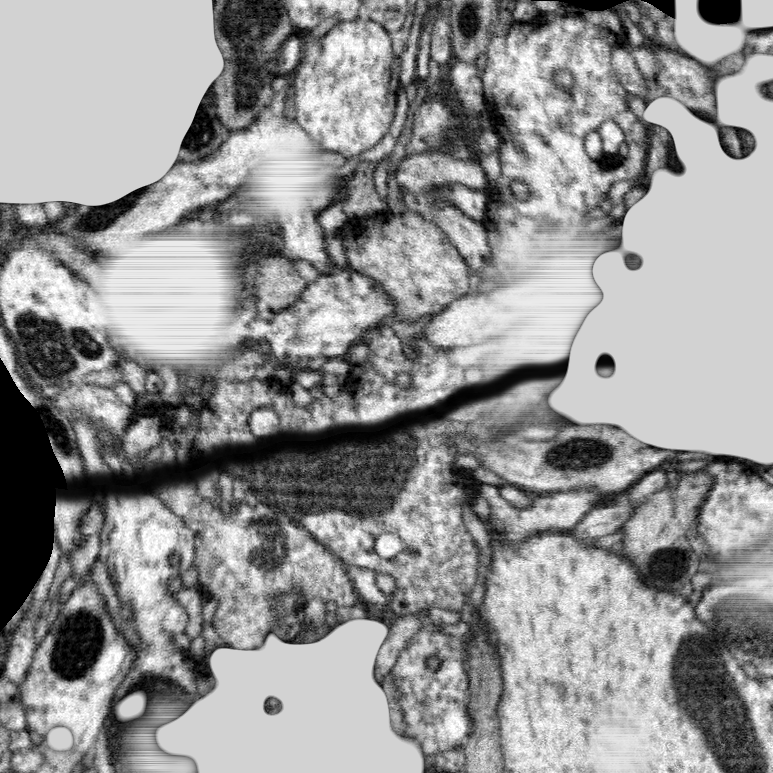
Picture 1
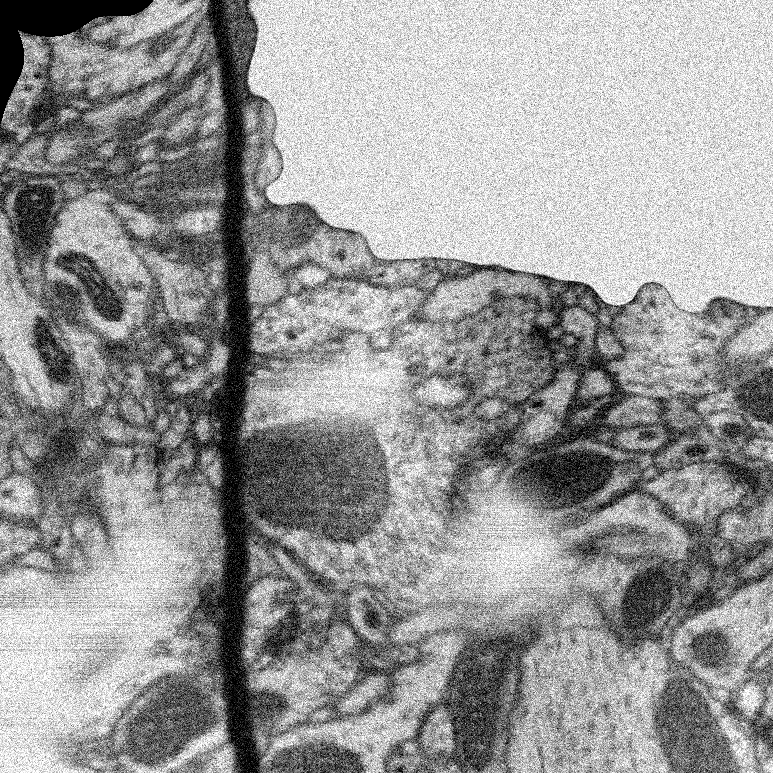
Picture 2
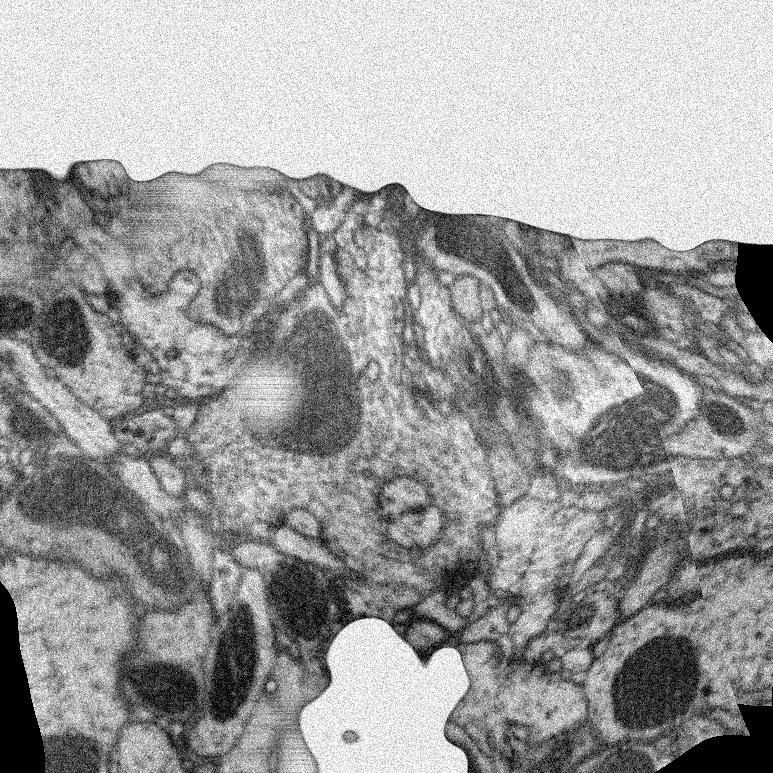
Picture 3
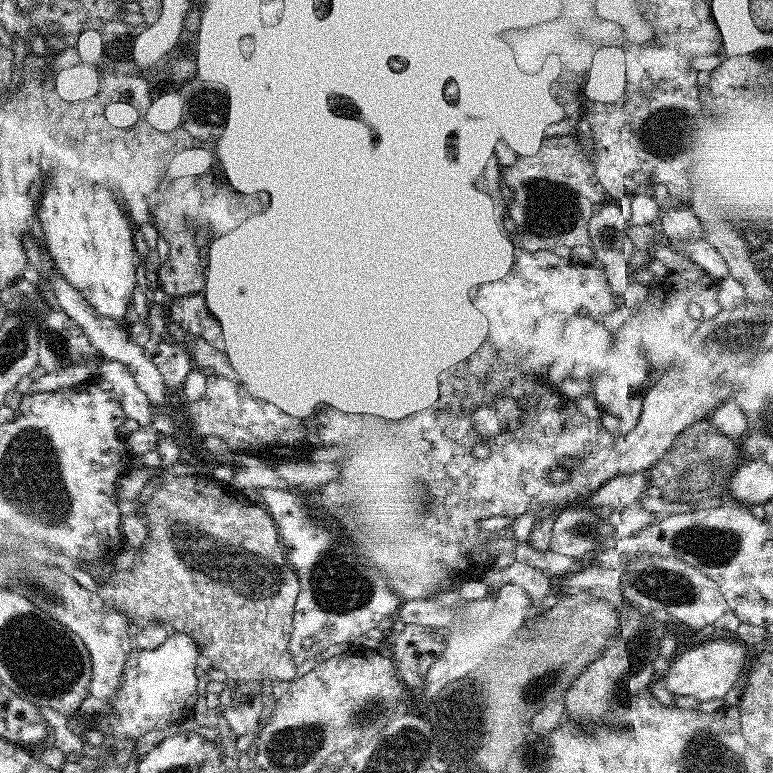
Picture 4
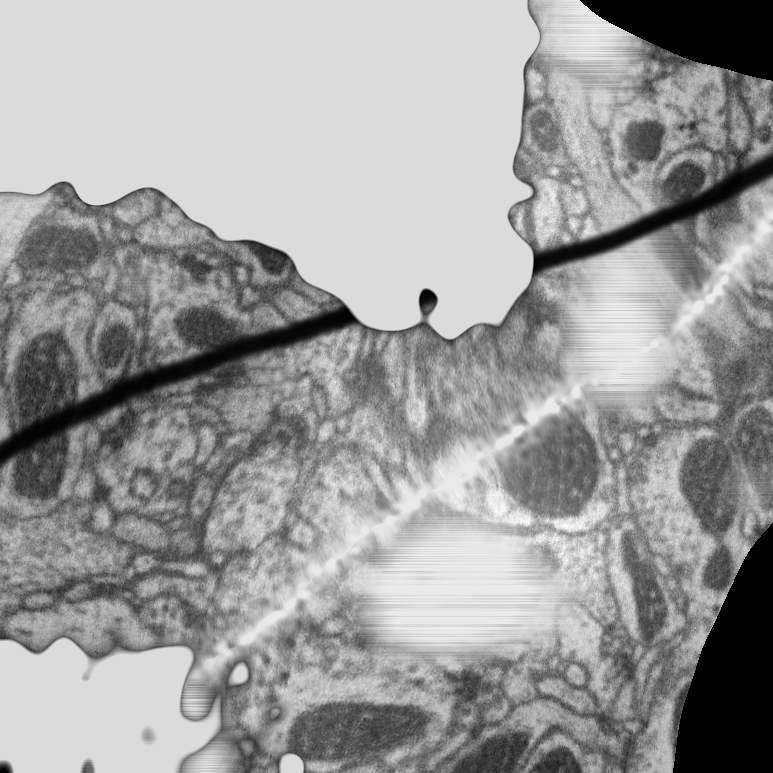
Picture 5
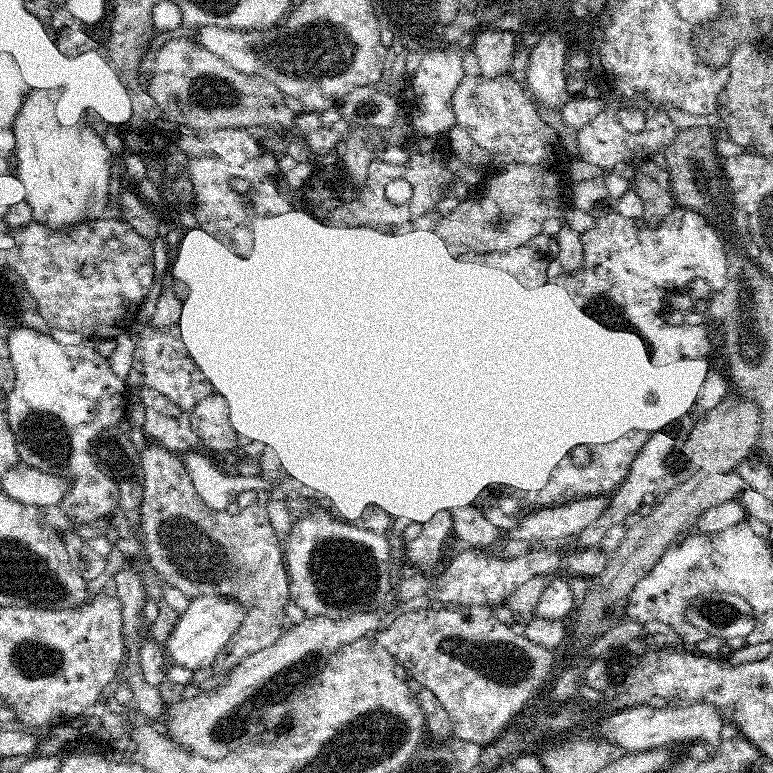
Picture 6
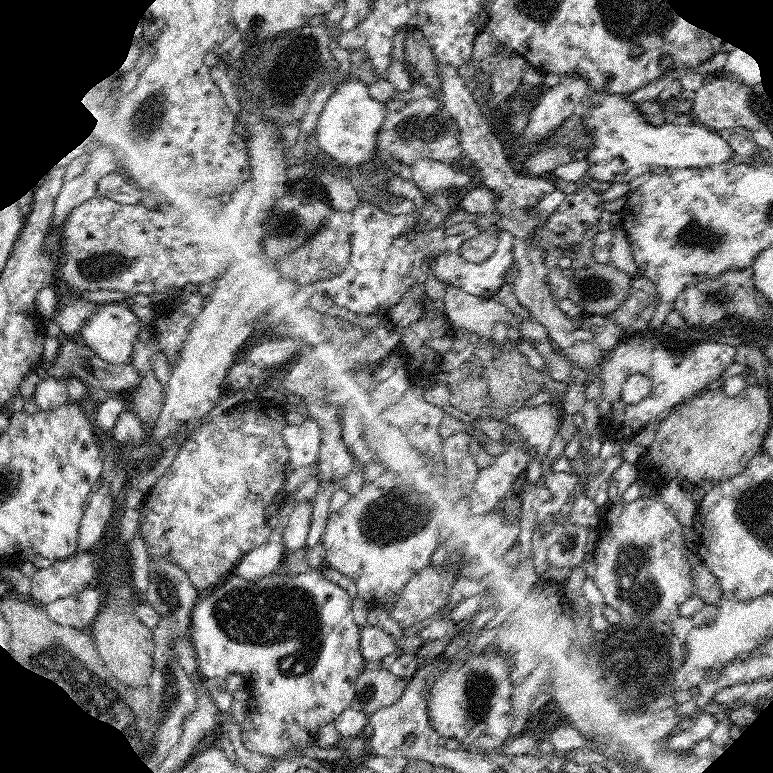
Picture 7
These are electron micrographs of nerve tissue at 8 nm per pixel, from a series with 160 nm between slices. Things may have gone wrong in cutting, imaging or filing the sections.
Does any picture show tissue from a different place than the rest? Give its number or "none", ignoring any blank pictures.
none

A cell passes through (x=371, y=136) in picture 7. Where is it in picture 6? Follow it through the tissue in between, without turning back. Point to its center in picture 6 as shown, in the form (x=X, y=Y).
(x=212, y=620)

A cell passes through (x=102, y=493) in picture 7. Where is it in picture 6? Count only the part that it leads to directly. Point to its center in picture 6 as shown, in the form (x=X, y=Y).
(x=721, y=517)

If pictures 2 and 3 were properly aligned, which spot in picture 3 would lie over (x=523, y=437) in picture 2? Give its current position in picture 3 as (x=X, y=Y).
(x=361, y=579)

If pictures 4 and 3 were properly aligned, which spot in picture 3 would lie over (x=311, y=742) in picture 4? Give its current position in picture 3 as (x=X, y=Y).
(x=55, y=347)

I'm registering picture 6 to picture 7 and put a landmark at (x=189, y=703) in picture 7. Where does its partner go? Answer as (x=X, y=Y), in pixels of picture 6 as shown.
(x=735, y=334)

